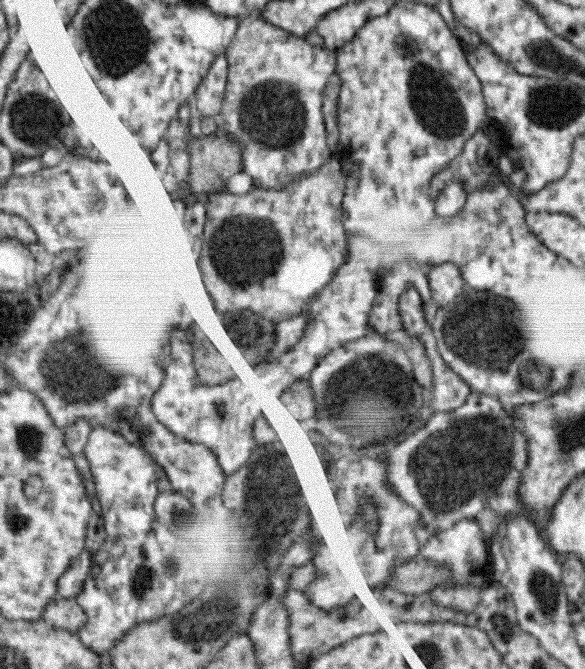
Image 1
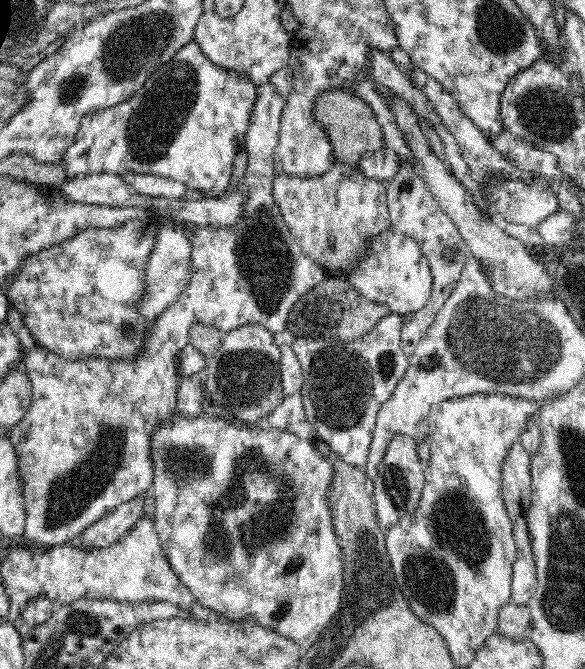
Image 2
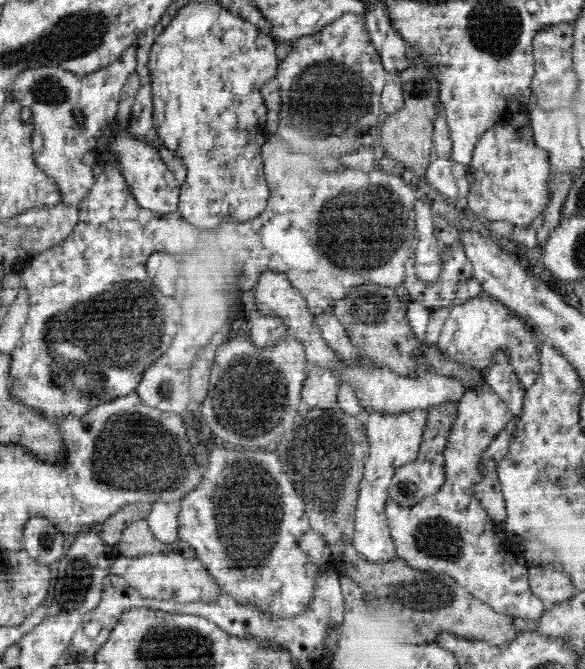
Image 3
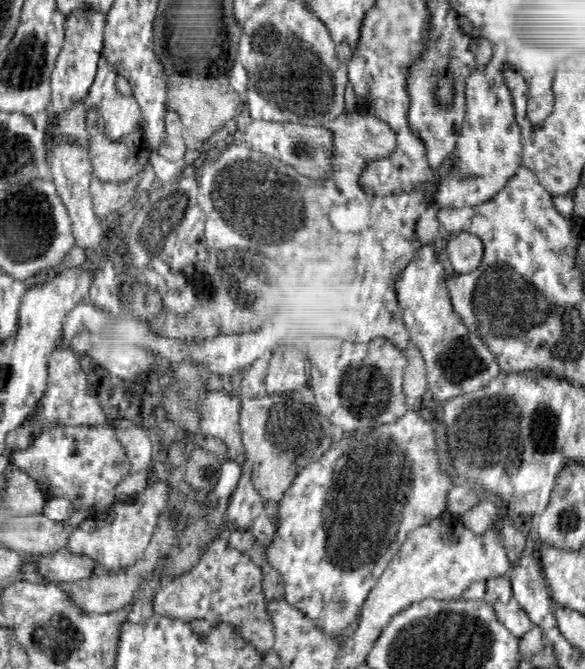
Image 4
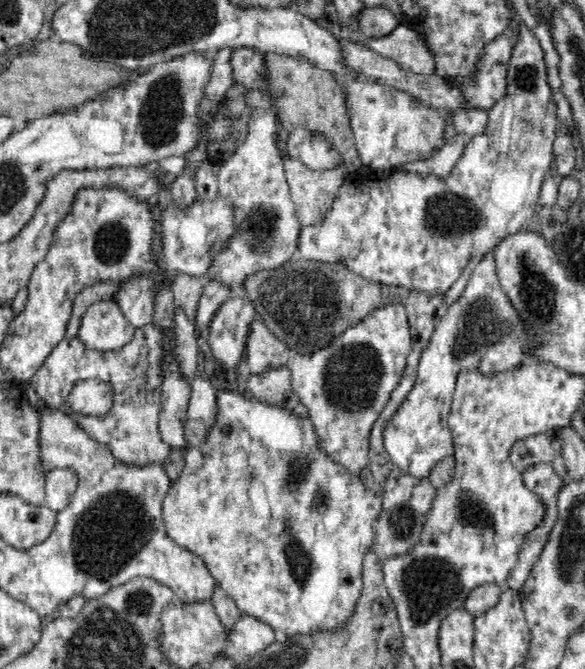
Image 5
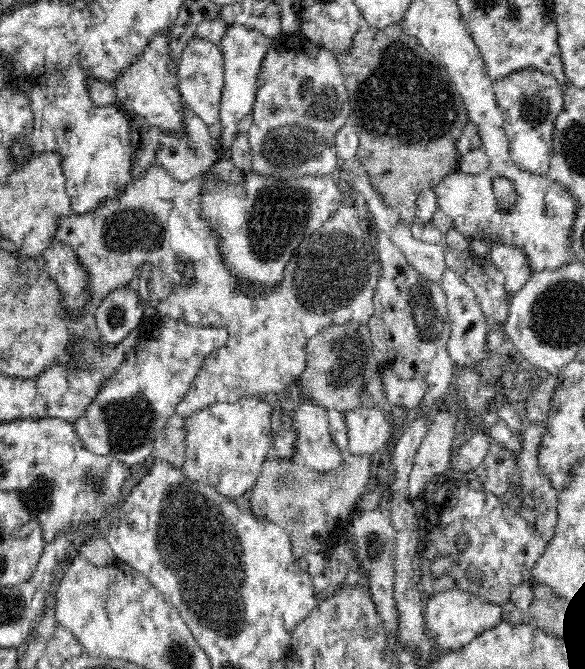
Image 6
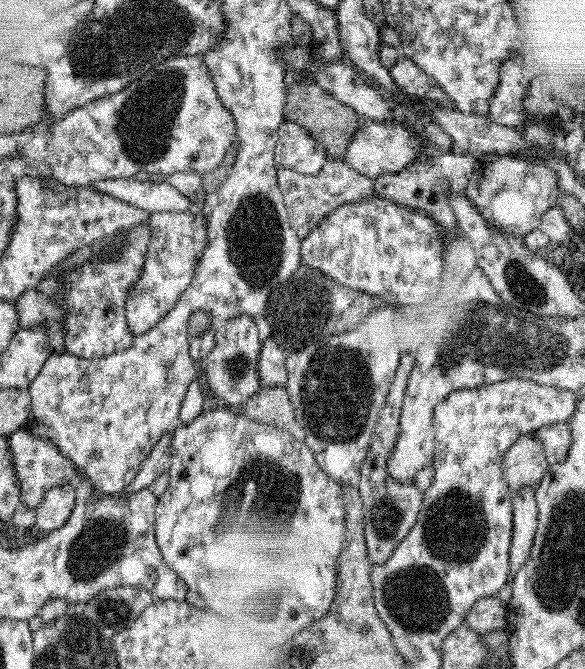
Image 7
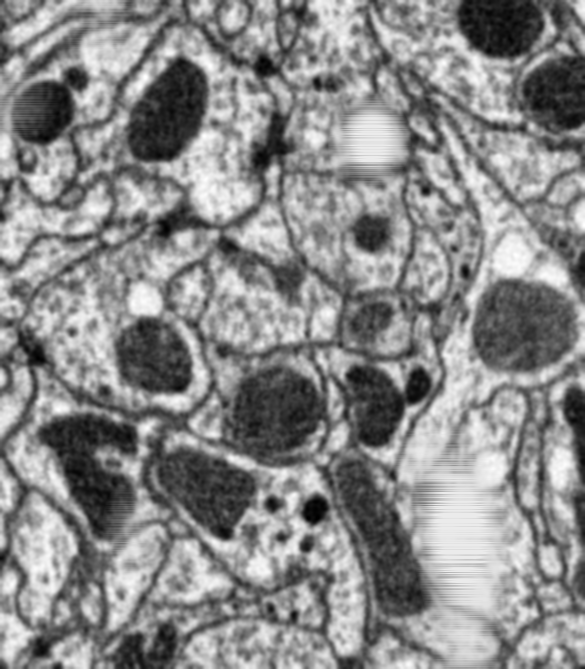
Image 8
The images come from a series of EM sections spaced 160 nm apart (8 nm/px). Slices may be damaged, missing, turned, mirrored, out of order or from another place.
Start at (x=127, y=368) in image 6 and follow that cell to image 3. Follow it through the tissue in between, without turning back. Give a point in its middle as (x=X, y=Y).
(x=165, y=386)

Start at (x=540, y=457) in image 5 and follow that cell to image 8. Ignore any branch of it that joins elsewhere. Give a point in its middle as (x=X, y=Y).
(x=527, y=475)

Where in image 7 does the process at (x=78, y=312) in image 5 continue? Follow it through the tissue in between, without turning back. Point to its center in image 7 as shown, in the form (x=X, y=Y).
(x=34, y=310)

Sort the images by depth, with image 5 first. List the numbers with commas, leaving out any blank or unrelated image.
5, 7, 2, 8, 1, 3, 4, 6

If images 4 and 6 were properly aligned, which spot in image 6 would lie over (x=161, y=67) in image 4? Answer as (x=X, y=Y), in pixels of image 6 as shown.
(x=436, y=140)

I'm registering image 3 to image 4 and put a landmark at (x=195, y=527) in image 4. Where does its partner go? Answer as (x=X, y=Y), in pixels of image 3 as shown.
(x=415, y=550)

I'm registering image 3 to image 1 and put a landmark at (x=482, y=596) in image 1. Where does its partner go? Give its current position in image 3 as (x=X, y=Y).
(x=134, y=578)

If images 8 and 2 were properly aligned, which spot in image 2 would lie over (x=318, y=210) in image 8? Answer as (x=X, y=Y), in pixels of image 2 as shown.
(x=306, y=209)

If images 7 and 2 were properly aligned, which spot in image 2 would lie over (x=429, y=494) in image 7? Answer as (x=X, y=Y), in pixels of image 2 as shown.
(x=431, y=487)

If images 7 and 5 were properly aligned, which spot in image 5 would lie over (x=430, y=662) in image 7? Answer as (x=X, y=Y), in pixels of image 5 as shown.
(x=445, y=640)

